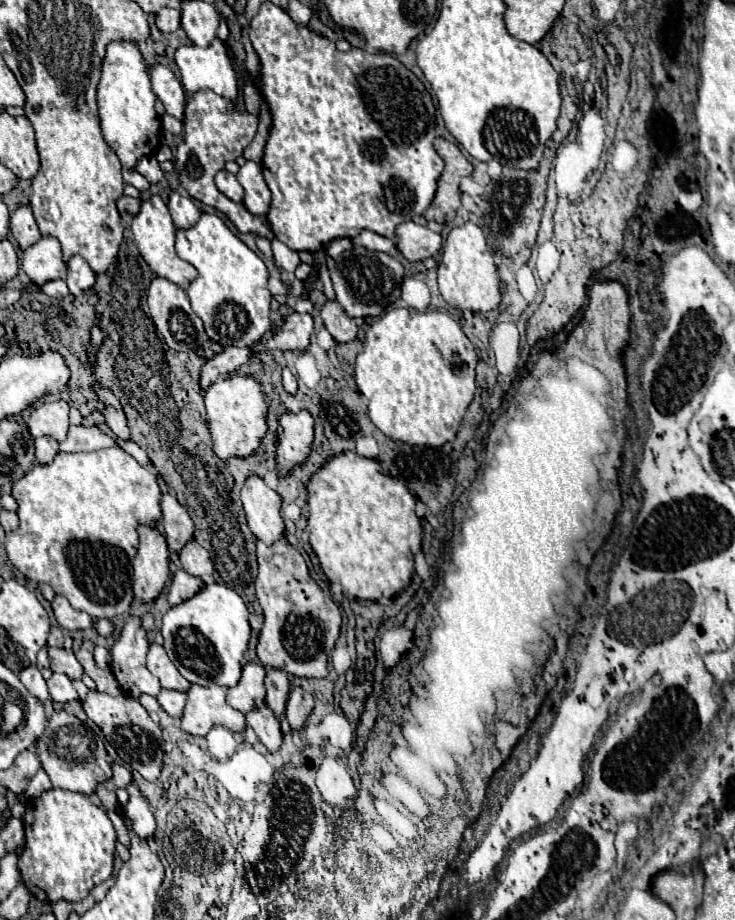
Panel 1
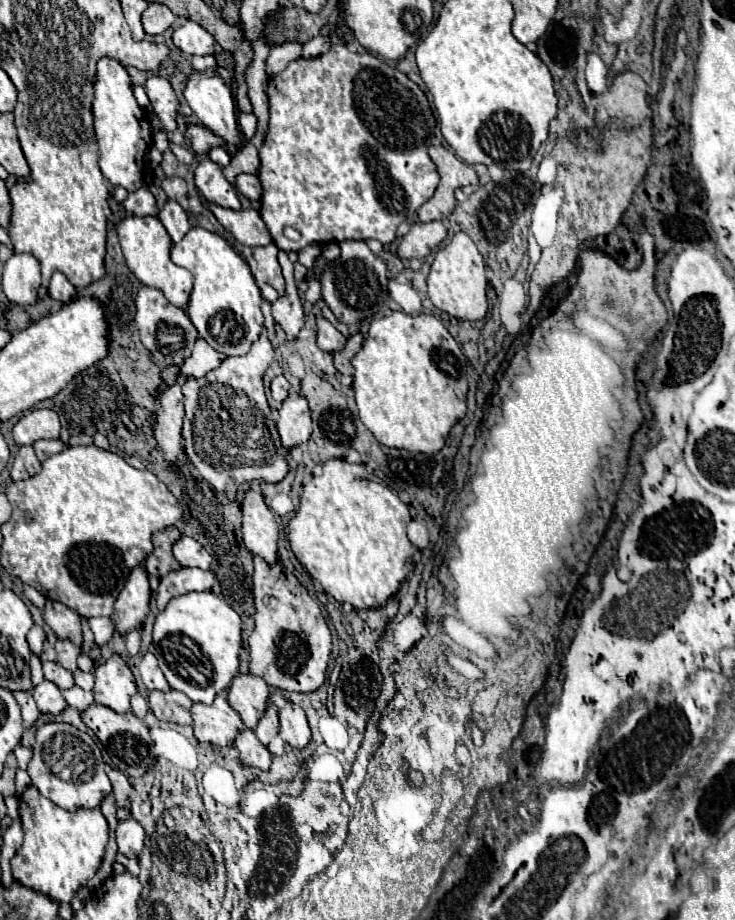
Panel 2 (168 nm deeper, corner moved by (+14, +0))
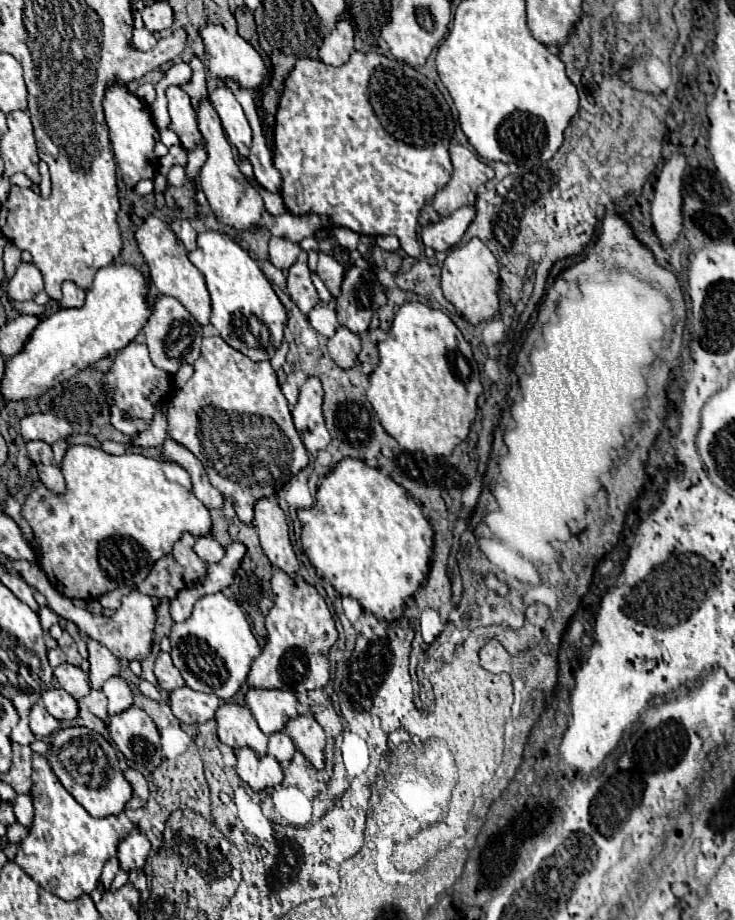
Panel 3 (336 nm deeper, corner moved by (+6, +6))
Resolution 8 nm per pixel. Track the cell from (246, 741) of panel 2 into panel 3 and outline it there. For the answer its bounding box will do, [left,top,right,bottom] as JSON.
[237,748,283,792]

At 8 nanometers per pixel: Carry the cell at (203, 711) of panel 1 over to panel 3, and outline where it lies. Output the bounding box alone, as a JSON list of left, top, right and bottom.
[217,702,267,756]

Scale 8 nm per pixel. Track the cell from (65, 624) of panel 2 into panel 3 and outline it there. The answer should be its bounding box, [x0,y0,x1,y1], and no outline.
[85,636,121,690]

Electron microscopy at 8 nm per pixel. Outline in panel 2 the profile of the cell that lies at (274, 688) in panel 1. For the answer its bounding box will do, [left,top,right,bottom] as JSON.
[255,702,279,744]

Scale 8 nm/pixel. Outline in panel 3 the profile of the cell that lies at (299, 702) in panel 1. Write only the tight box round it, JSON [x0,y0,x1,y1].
[285,716,325,770]

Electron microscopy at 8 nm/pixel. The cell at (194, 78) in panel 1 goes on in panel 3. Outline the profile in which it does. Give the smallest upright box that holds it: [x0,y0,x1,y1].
[209,86,251,158]

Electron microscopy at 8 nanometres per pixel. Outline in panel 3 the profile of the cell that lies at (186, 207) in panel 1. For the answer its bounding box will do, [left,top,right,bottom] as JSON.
[171,218,197,252]

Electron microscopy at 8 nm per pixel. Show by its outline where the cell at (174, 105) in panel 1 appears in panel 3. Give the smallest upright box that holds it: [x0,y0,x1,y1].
[167,86,205,150]

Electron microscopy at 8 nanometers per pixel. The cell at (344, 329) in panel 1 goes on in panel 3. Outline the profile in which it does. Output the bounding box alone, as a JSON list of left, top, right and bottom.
[327,328,361,368]

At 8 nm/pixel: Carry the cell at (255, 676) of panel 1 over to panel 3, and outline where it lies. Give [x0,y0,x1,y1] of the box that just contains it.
[247,690,299,734]

